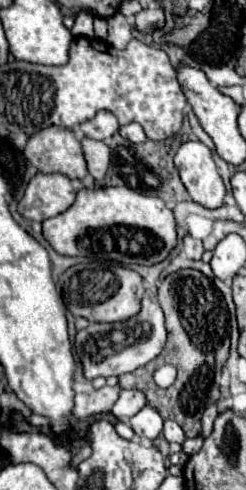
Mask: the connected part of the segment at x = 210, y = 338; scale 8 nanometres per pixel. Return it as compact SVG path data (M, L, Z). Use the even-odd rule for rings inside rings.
M188 269L182 273L184 273L182 277L178 277L178 273L168 275L158 287L158 301L164 311L166 331L168 331L168 339L162 353L154 361L146 363L140 375L138 371L122 375L120 387L142 391L150 407L156 409L164 419L176 421L182 427L186 437L198 437L202 431L200 417L204 409L216 403L220 395L220 387L216 383L218 379L216 369L228 359L228 349L230 349L228 319L230 317L226 311L226 303L222 301L222 295L214 289L208 277L204 277L200 271L194 271L194 269ZM166 363L178 369L178 377L174 385L170 385L168 389L162 389L154 383L152 373Z

